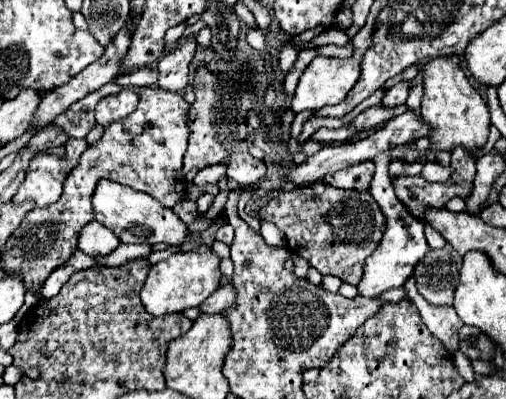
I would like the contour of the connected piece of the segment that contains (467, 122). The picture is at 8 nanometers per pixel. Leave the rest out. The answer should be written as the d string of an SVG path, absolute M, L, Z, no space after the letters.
M433 57L433 61L425 63L423 69L423 101L421 101L421 115L433 131L433 151L453 151L457 145L465 145L469 151L485 145L489 135L489 107L481 99L481 95L471 87L469 79L465 77L459 57Z

